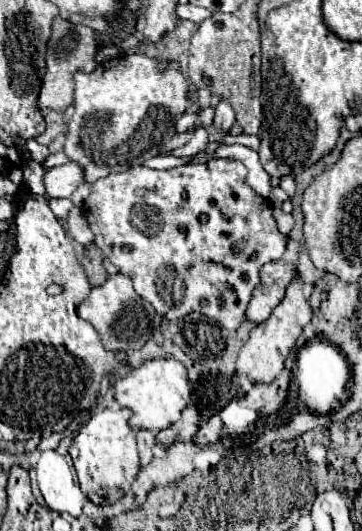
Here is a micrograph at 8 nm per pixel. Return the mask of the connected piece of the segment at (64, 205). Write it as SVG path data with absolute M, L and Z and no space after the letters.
M48 200L48 206L50 206L50 210L54 212L54 216L58 220L64 220L68 210L70 210L70 206L72 206L72 202L70 200Z

